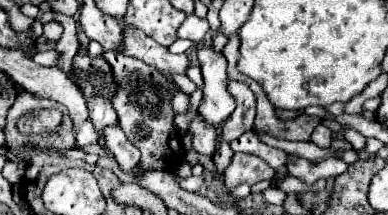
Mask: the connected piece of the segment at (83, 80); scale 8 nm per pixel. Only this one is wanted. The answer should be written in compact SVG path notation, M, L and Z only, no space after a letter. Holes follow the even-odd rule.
M86 48L74 56L72 72L68 76L82 90L82 96L86 100L90 100L94 96L104 96L104 98L112 100L118 90L114 76L112 76L112 68L106 62L106 58L104 56L92 58ZM108 78L110 78L110 82L108 82Z

